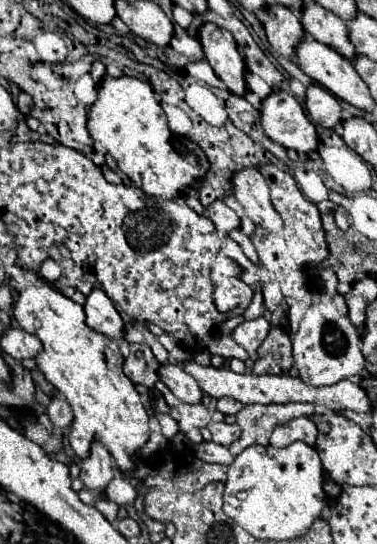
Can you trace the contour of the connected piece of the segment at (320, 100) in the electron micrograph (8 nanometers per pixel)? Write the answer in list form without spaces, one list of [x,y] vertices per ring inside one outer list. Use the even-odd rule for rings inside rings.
[[[312,83],[306,89],[306,111],[316,125],[322,125],[328,129],[332,129],[340,121],[338,99],[318,83]]]

